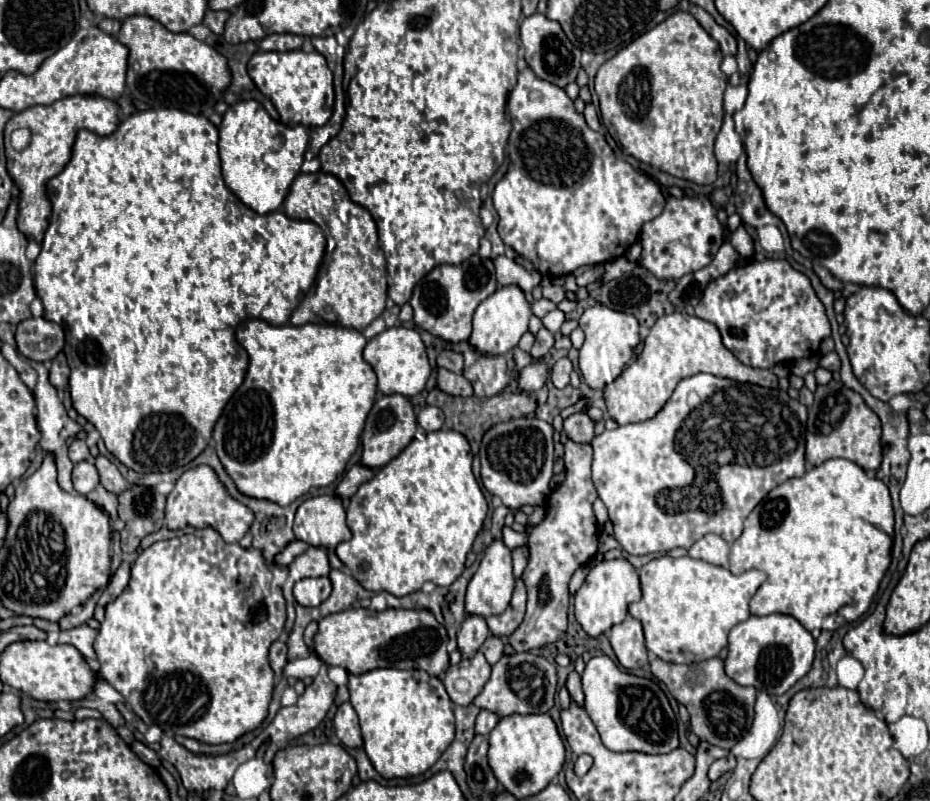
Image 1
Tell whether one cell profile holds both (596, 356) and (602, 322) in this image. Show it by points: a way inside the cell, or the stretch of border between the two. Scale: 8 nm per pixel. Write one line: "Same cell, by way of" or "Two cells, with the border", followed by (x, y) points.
Same cell, by way of (594, 355)

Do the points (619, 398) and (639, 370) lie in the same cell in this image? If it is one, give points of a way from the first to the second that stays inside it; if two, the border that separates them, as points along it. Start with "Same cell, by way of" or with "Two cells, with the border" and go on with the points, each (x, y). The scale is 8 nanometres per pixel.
Same cell, by way of (631, 389)

